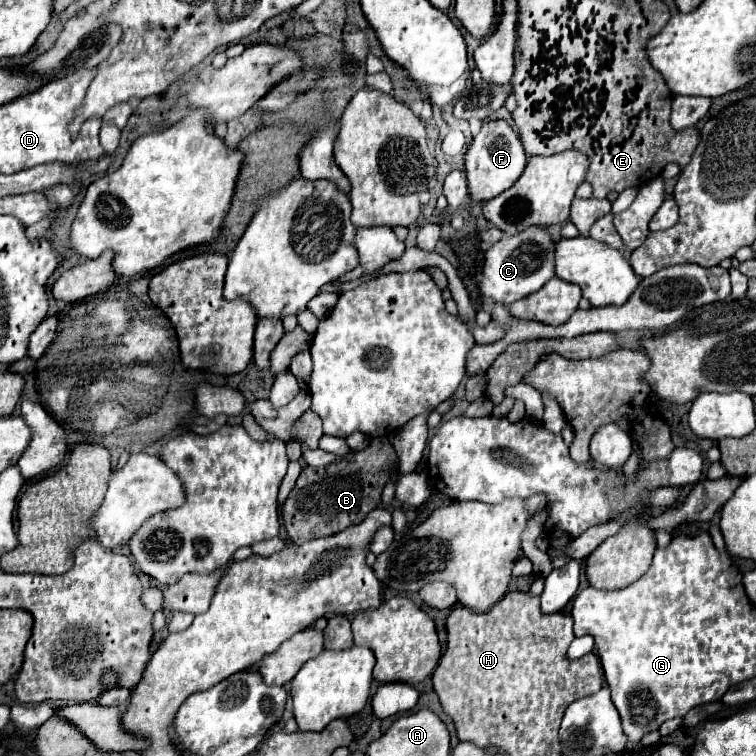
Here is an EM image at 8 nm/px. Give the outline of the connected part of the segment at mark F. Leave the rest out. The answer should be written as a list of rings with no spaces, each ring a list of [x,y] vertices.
[[[504,119],[484,121],[480,133],[472,139],[472,145],[466,151],[466,175],[468,175],[468,189],[472,195],[472,201],[474,203],[488,201],[500,195],[502,191],[506,191],[510,183],[514,183],[514,179],[522,175],[526,167],[526,159],[528,157],[524,153],[524,147],[518,135]]]

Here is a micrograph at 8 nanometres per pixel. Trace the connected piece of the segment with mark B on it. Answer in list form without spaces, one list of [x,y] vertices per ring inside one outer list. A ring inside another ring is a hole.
[[[374,439],[364,451],[350,451],[348,455],[336,459],[334,463],[326,467],[304,467],[300,473],[296,487],[290,491],[284,507],[282,507],[282,523],[288,531],[288,537],[292,543],[306,543],[314,537],[326,537],[334,535],[338,531],[344,531],[350,525],[360,523],[372,509],[378,507],[380,495],[384,485],[390,481],[390,475],[398,473],[398,453],[392,445],[386,445],[382,439]]]

